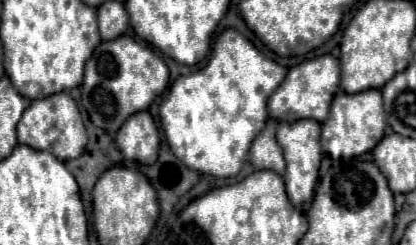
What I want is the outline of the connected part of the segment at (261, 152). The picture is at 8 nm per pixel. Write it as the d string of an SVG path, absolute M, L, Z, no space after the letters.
M267 120L267 126L251 144L249 160L257 170L273 170L277 174L283 174L285 160L281 156L281 146L277 144L273 132L275 132L275 122Z

